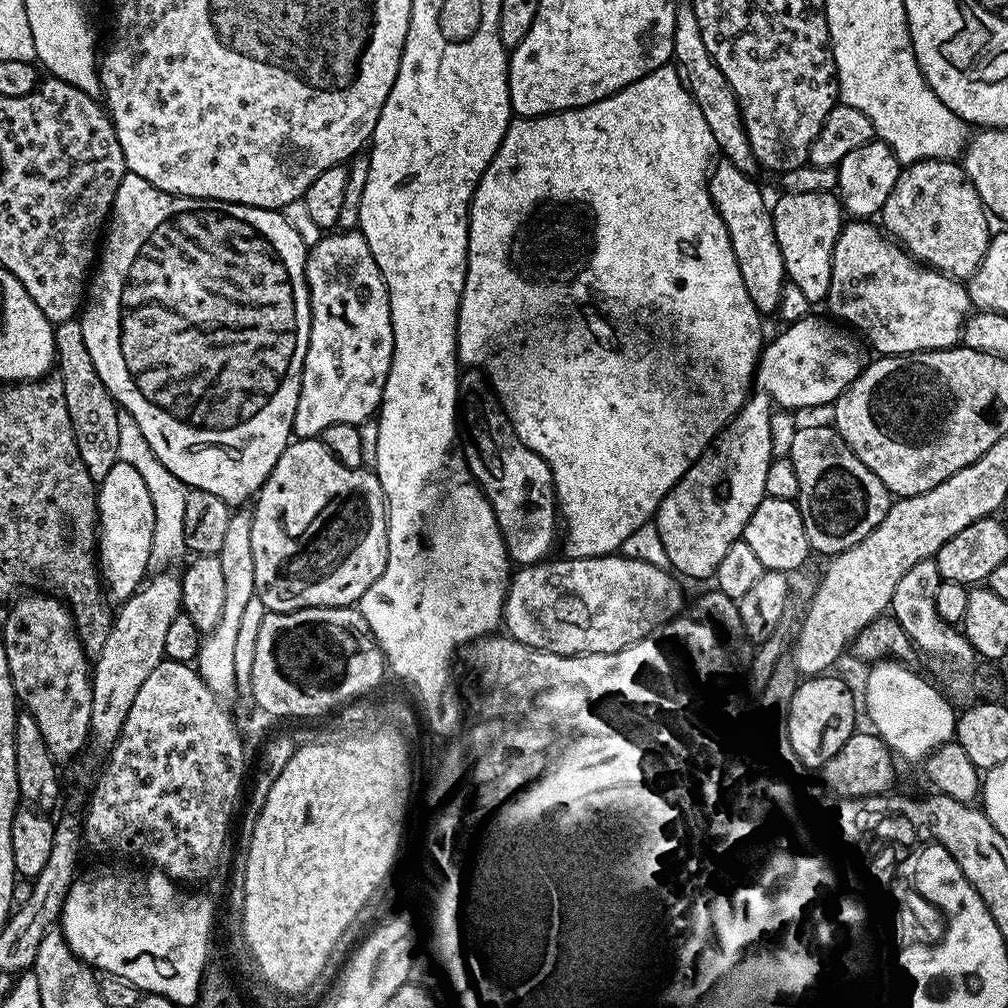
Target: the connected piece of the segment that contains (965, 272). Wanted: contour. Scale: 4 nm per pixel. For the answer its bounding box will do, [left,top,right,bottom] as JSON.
[878,160,990,282]

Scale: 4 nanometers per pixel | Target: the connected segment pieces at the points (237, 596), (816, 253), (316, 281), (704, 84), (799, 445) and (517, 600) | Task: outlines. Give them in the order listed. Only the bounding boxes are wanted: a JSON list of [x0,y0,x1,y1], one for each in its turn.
[[194,510,256,702],[771,192,842,302],[292,230,394,438],[672,10,758,174],[790,424,893,558],[502,554,684,656]]

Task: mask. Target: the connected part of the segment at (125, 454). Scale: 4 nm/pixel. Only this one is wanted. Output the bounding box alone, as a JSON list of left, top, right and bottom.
[118,411,188,570]

